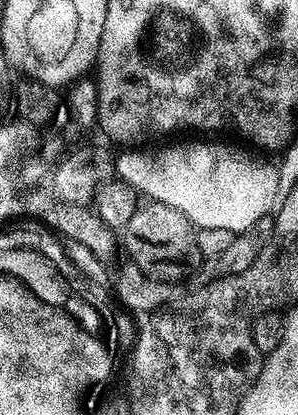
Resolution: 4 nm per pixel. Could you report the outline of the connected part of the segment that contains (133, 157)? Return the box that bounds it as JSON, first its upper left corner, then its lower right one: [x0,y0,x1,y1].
[114,144,280,234]

